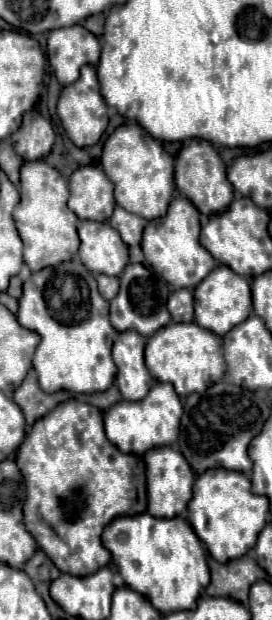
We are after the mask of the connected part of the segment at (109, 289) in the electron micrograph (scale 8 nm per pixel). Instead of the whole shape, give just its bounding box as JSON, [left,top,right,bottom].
[98,274,118,300]

